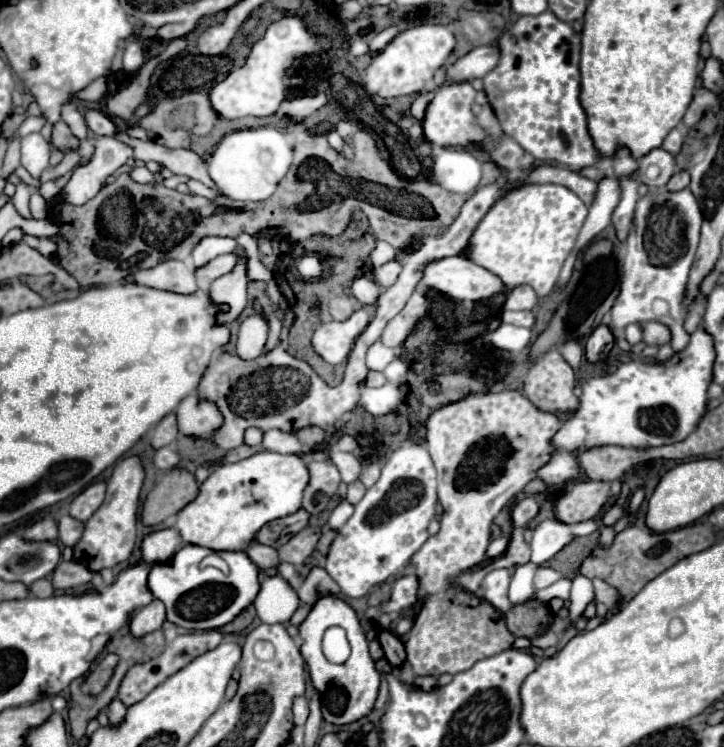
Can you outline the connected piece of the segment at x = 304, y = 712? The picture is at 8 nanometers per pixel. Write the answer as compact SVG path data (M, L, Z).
M303 696L295 698L295 702L293 702L293 714L295 714L295 724L303 726L305 720L307 720L307 716L309 716L309 702L307 702L307 698L303 698Z

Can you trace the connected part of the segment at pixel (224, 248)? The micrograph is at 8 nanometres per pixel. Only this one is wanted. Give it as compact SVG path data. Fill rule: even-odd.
M207 236L203 238L195 250L193 250L193 264L203 266L211 258L223 254L223 252L233 252L237 248L237 240L229 236Z

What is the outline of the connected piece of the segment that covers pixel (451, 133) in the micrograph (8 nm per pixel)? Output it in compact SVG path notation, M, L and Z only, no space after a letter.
M469 82L443 84L435 92L435 98L427 108L427 114L425 114L425 120L423 120L425 138L437 148L483 144L485 142L485 130L475 124L475 116L473 116L473 110L471 110L473 102L475 102L475 88Z

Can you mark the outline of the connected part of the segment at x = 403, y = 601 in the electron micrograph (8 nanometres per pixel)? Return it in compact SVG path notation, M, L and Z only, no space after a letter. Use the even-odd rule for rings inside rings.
M403 576L395 580L393 592L387 604L381 606L381 612L403 612L405 608L413 606L417 602L417 590L419 590L419 580L415 576Z

